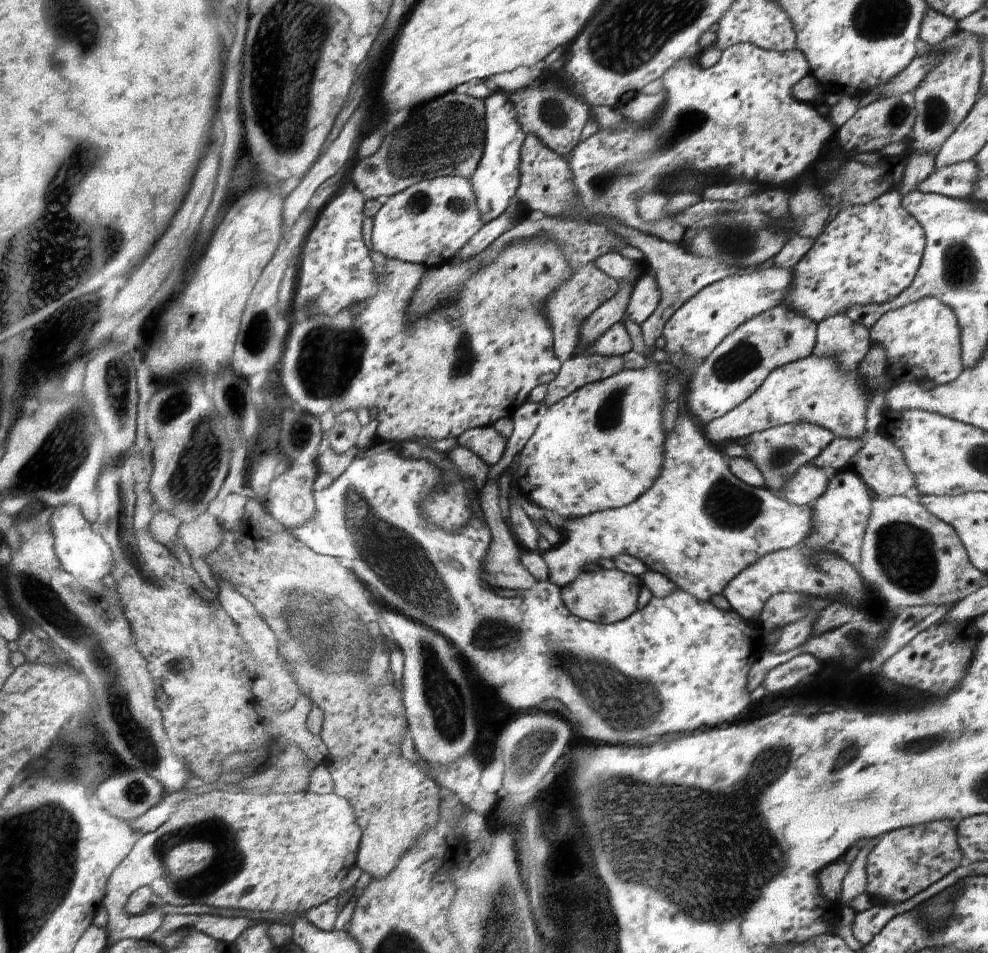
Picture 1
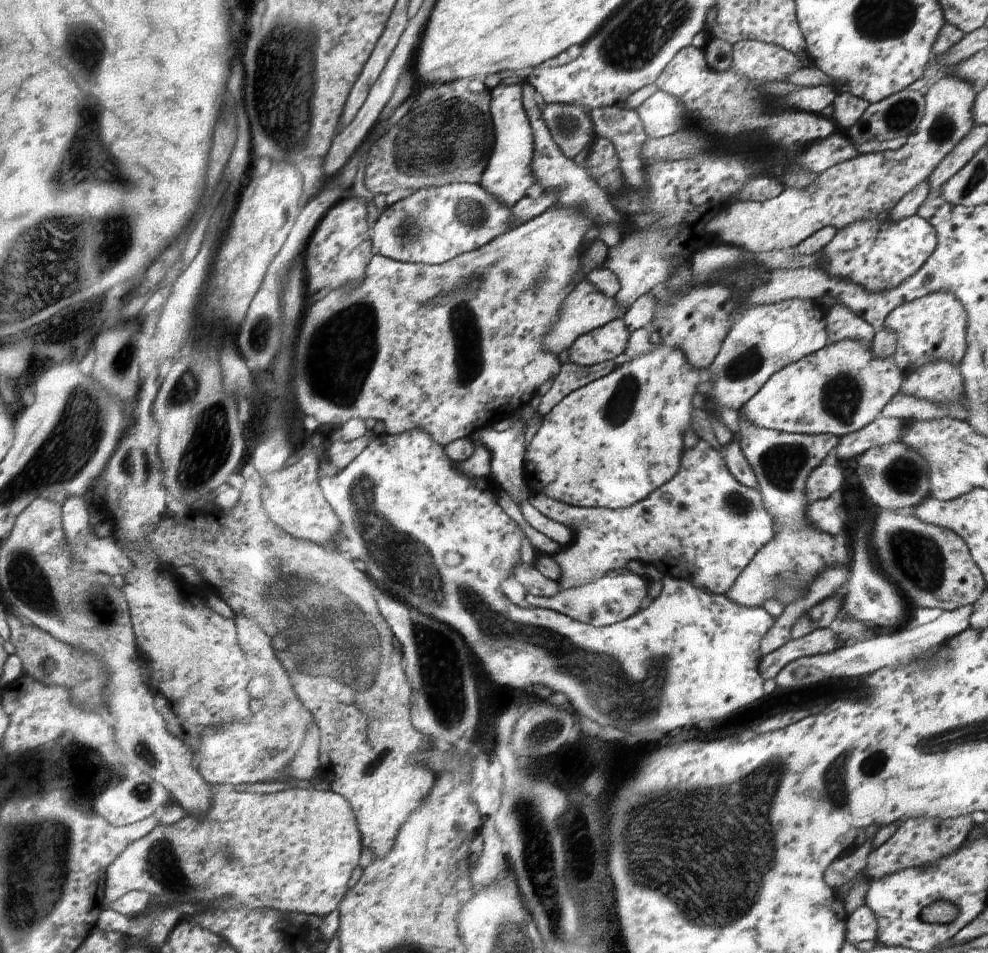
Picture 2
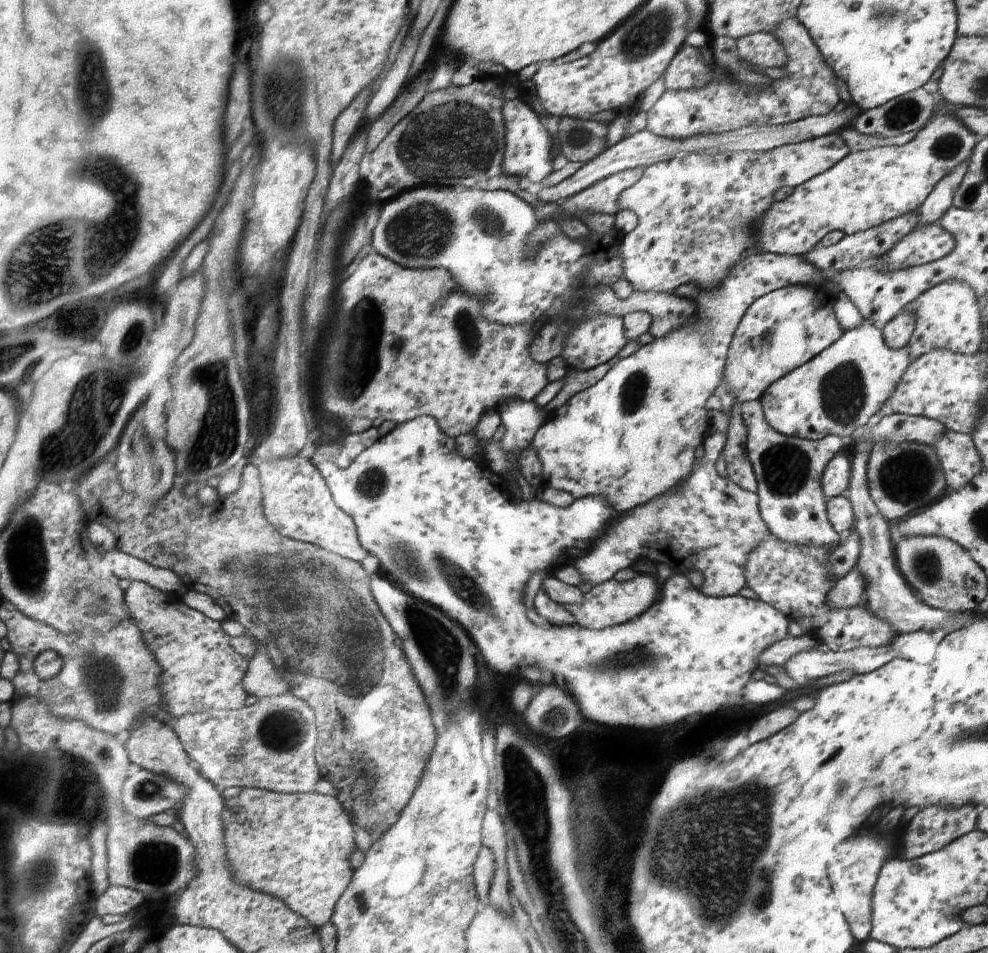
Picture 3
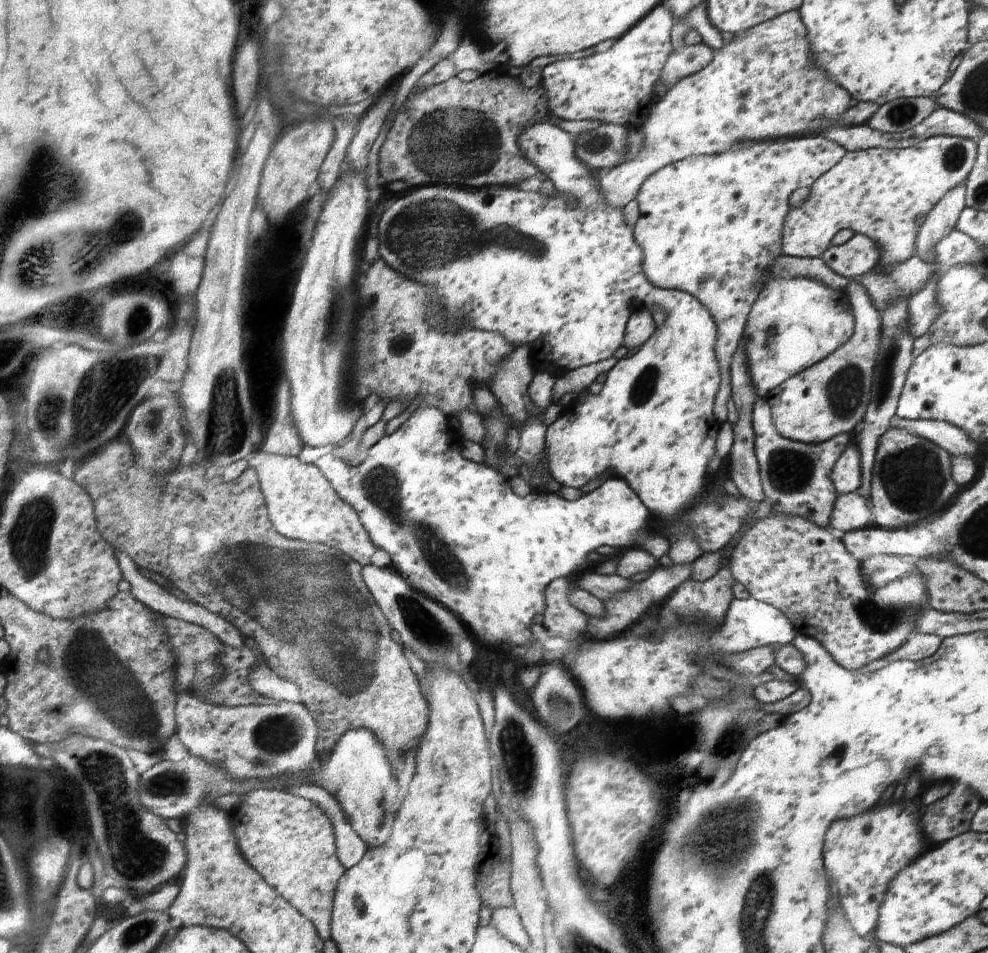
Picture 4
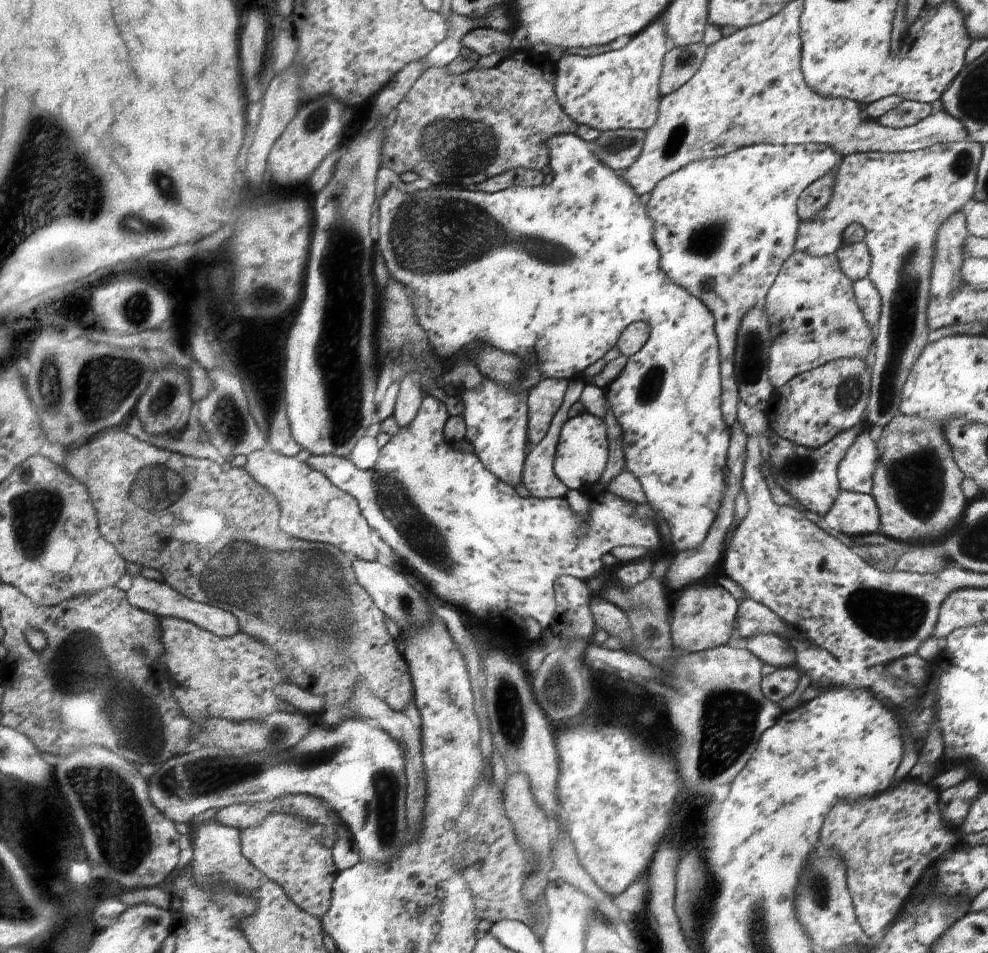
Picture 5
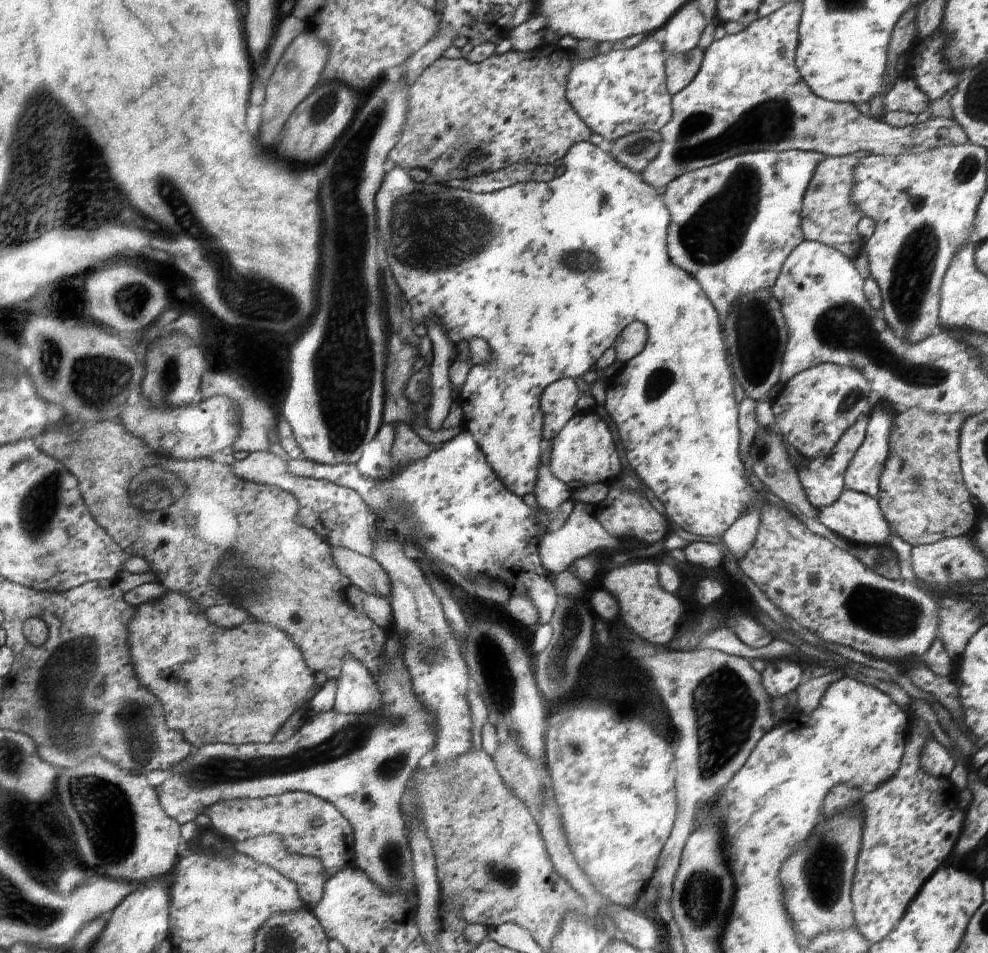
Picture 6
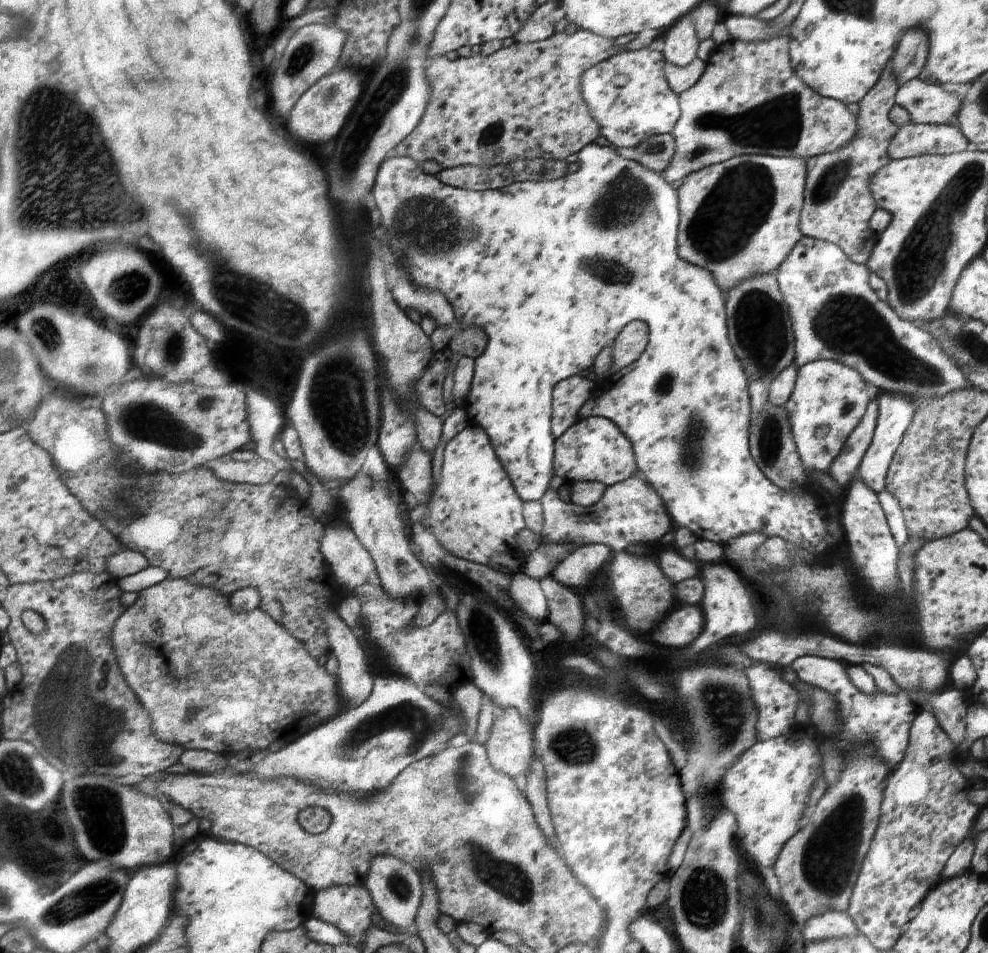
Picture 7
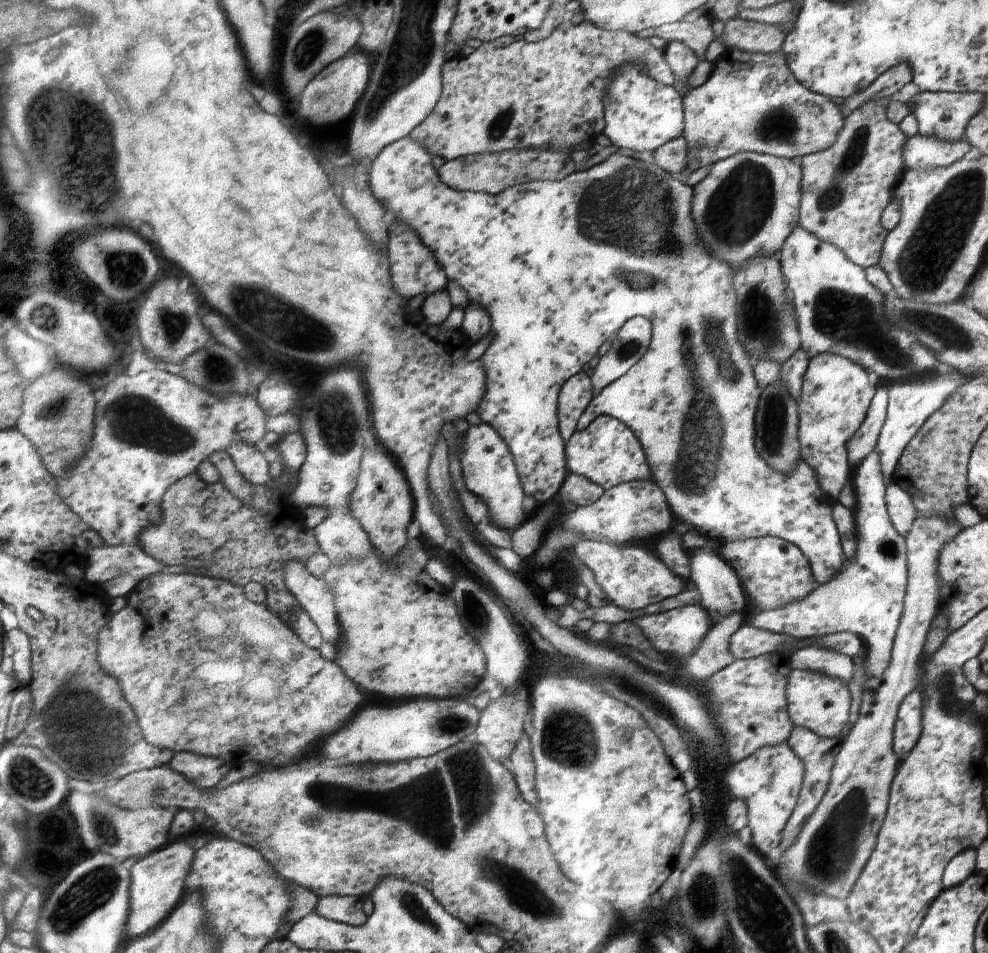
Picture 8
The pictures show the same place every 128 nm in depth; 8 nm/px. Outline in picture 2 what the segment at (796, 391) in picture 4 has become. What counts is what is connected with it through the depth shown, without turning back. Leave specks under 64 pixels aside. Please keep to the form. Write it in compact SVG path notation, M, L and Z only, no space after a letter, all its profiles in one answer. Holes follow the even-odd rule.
M845 339L829 343L821 351L806 356L782 368L745 405L738 410L739 420L746 417L749 422L764 429L800 435L828 434L838 438L853 435L854 432L869 426L889 405L890 400L898 395L904 372L894 357L874 357L871 346L855 339Z

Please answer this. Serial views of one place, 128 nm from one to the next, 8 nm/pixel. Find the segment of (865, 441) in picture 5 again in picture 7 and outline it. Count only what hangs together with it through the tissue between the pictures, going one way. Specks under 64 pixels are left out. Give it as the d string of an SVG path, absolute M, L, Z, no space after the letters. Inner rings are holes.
M881 393L878 395L878 400L880 401L880 414L877 418L877 428L874 431L869 450L866 451L865 458L862 459L862 472L858 472L856 477L862 478L877 493L885 490L886 475L892 458L894 458L894 452L898 450L898 446L904 438L904 432L907 432L912 418L916 414L916 408L918 408L918 401L908 398L908 396L902 396L902 394Z

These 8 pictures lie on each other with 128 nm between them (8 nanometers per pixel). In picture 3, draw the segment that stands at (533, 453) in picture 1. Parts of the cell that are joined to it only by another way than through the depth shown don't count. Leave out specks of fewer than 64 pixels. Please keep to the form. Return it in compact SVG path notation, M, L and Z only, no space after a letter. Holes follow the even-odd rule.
M754 253L746 256L742 263L733 268L732 274L729 275L728 281L724 282L721 288L710 286L710 290L706 288L698 288L694 282L682 284L678 287L674 294L676 296L684 296L688 300L696 300L697 304L702 308L702 316L698 316L698 320L694 324L686 324L685 327L678 328L676 332L670 332L665 338L654 338L652 342L641 346L637 352L631 356L621 359L618 363L603 376L602 380L595 382L590 388L586 388L582 392L575 394L572 399L568 400L566 405L566 420L564 414L560 410L553 411L547 421L536 432L531 447L538 453L538 460L541 460L544 475L542 476L543 487L550 487L568 492L573 499L586 498L586 496L606 496L606 500L617 509L618 513L632 511L633 508L641 507L642 504L650 503L650 500L662 496L665 492L672 491L678 484L684 482L688 478L690 472L693 471L696 463L696 450L698 446L702 446L702 442L706 440L706 436L710 436L710 420L708 420L709 410L706 410L706 402L708 398L714 394L714 390L720 386L720 382L725 379L725 368L728 362L729 348L732 346L734 332L742 320L744 313L748 307L761 296L768 295L773 290L793 285L809 285L826 284L826 273L816 268L815 264L810 264L805 257L796 255L779 255L774 253Z

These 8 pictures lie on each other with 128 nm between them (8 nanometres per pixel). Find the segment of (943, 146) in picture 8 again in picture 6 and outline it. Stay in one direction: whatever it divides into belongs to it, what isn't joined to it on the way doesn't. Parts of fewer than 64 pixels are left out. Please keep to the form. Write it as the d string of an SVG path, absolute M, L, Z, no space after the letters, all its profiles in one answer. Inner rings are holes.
M788 2L780 10L774 11L772 15L766 16L765 19L757 20L756 22L746 25L746 28L738 34L724 35L720 39L715 39L704 52L698 75L690 82L689 86L683 88L680 92L673 95L673 118L668 124L662 127L661 133L661 151L656 159L650 163L644 171L641 172L642 180L646 184L651 184L657 190L664 190L669 183L677 179L680 175L685 175L686 172L697 171L700 167L710 166L722 160L729 159L732 156L741 155L744 152L754 152L756 150L772 150L774 152L782 152L788 150L802 150L804 152L810 150L812 152L822 152L826 157L843 157L856 152L868 152L872 155L898 156L907 155L910 153L918 154L925 150L932 150L938 146L962 145L968 142L968 135L964 128L958 124L954 118L935 117L931 119L921 118L920 121L913 126L894 127L886 124L885 121L880 121L867 114L860 114L850 103L828 102L828 100L819 97L813 92L813 89L806 84L805 79L801 76L800 70L797 68L796 56L797 48L800 46L800 22L801 12L804 10L802 2Z

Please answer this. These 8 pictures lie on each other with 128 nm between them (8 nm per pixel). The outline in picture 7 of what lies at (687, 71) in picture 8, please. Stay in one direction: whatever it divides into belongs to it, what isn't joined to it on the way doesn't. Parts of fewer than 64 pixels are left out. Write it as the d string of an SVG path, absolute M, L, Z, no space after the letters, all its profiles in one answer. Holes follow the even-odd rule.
M689 15L678 20L669 28L659 45L666 62L678 66L688 66L697 58L700 50L700 38Z

